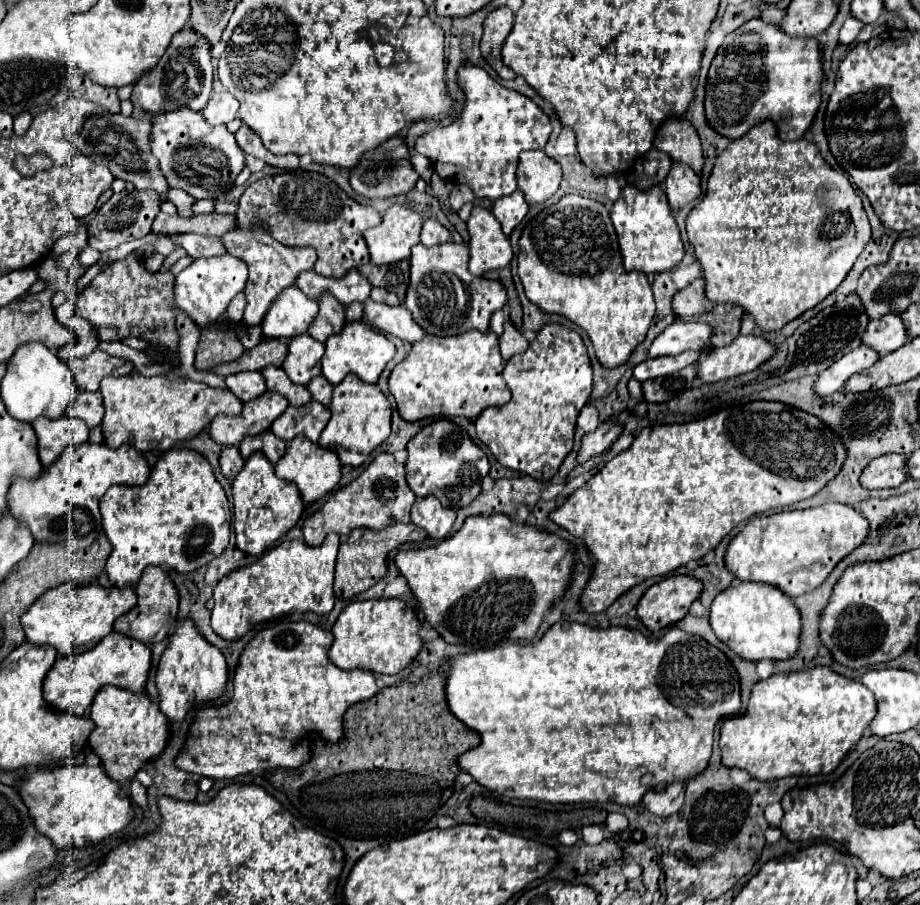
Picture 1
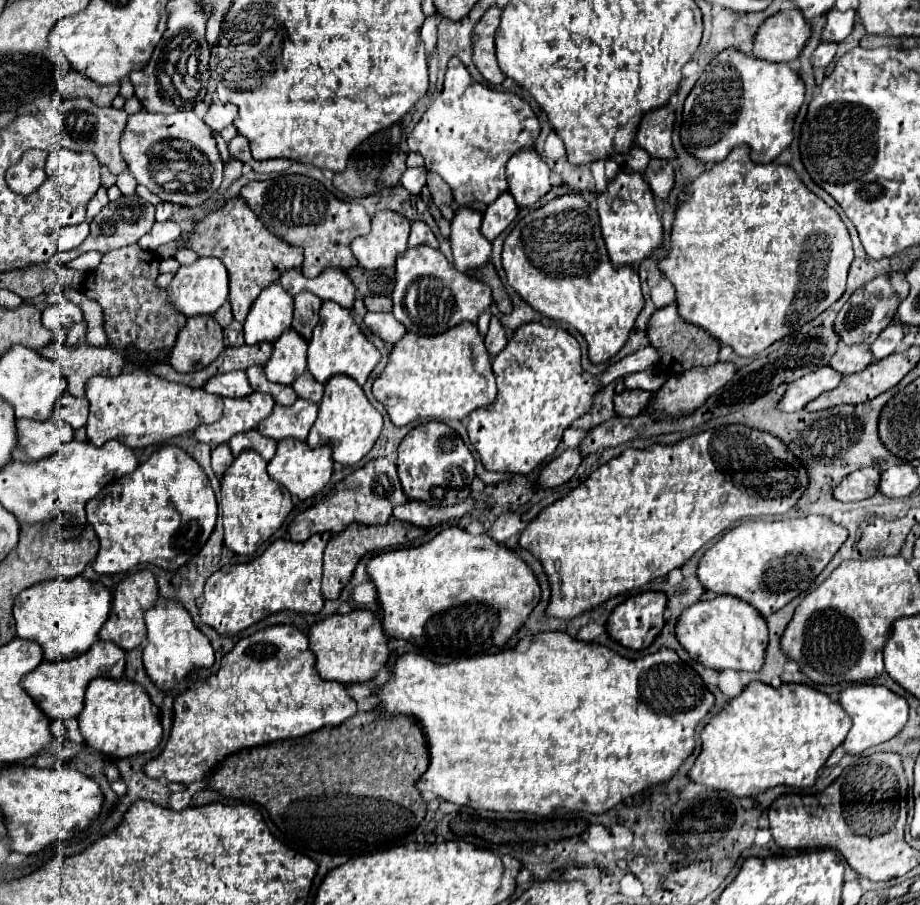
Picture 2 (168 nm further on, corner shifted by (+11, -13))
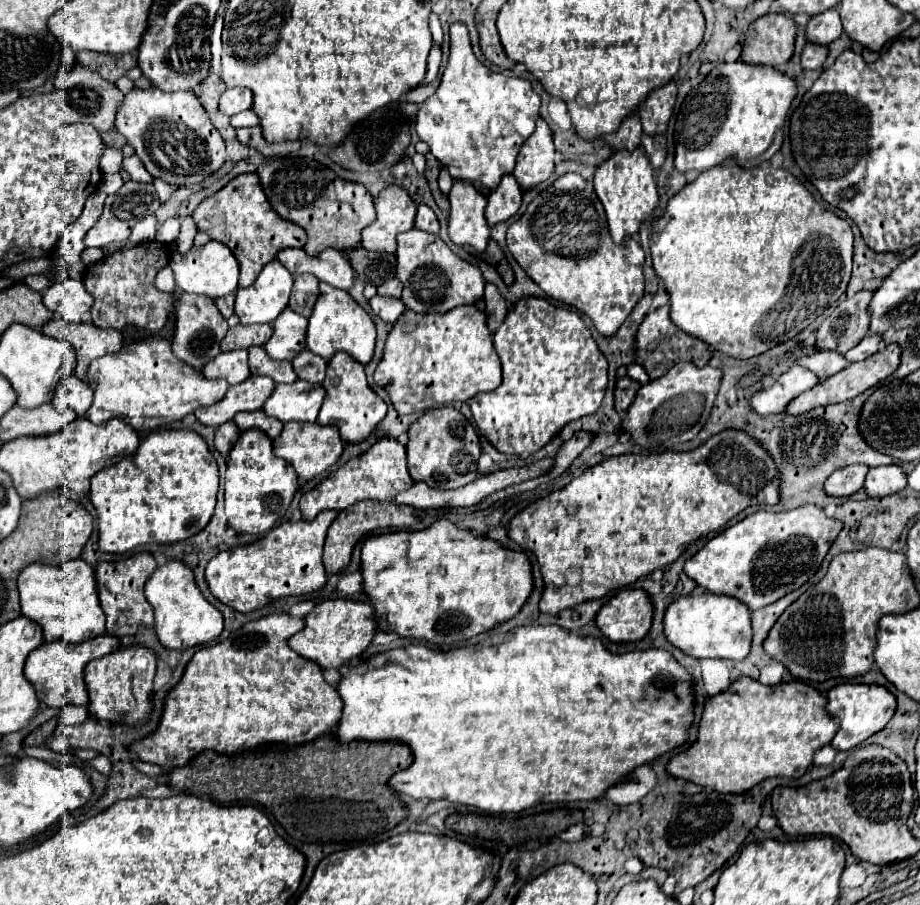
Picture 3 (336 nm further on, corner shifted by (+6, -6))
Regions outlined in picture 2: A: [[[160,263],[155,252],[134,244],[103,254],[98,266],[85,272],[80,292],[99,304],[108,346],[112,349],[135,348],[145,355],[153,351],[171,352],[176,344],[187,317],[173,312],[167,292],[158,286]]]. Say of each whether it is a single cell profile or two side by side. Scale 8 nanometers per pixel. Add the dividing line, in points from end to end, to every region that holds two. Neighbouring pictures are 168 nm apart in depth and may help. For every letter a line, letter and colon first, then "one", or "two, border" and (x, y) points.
A: one

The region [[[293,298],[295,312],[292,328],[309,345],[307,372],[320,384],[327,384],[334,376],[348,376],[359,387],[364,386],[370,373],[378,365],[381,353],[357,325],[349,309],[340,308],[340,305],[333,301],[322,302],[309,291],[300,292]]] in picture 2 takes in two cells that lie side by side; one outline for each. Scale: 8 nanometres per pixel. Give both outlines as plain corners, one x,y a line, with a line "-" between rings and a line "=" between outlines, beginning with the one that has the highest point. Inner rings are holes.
304,291
293,296
295,312
292,320
292,328
299,335
309,342
312,337
312,332
320,321
320,308
322,301
313,293
=
324,301
319,315
320,321
308,342
307,372
310,372
320,384
327,384
334,376
348,376
359,387
364,386
380,361
380,351
357,325
349,309
340,308
340,305
333,301

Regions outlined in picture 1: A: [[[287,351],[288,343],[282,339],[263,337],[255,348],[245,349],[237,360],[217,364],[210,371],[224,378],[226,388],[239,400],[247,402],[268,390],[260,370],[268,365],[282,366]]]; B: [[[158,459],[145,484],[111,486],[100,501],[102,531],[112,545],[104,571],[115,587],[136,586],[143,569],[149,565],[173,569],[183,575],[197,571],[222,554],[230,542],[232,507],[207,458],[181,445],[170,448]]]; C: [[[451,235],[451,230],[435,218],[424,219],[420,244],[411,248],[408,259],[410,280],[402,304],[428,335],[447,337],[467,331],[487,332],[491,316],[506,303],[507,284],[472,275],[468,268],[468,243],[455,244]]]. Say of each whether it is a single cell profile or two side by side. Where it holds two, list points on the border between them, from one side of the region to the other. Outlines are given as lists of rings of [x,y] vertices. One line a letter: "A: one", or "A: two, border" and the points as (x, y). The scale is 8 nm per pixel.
A: two, border (259, 371), (237, 371), (230, 373), (224, 378)
B: one
C: two, border (450, 241), (429, 246), (420, 243)

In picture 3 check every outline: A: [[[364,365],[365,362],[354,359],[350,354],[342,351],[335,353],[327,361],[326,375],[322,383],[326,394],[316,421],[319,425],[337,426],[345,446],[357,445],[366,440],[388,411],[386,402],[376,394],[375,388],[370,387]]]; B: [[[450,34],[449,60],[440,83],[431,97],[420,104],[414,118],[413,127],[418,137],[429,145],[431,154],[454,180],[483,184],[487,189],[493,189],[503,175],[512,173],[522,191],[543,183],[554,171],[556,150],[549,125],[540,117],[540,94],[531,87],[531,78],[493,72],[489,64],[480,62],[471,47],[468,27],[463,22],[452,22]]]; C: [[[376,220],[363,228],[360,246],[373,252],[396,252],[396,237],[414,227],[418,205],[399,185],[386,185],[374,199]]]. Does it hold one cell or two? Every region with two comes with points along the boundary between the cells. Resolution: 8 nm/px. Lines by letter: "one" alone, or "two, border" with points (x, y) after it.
A: one
B: two, border (539, 116), (535, 121), (534, 129), (518, 149), (512, 173)
C: one

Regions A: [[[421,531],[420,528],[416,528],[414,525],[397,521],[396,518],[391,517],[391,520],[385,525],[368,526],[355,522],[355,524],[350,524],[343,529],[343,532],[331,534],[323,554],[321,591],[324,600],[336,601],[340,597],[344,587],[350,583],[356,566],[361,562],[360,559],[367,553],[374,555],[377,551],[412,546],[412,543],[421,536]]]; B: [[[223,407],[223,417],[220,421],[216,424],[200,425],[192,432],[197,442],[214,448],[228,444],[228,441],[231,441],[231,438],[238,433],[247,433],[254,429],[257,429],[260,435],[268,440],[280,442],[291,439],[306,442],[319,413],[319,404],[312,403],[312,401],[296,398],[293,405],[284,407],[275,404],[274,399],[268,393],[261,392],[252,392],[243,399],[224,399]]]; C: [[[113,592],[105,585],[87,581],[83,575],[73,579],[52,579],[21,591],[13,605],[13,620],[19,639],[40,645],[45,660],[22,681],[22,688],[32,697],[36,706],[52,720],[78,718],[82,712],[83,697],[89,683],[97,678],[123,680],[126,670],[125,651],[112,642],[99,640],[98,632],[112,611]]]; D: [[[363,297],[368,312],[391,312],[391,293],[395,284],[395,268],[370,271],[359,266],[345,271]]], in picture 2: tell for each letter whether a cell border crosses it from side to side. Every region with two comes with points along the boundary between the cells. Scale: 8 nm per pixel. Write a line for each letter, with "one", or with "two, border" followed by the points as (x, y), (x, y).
A: one
B: two, border (275, 404), (271, 415), (263, 420), (258, 425), (258, 428)
C: two, border (99, 640), (86, 652), (74, 658), (56, 661), (45, 660)
D: two, border (390, 296), (369, 295), (363, 298)

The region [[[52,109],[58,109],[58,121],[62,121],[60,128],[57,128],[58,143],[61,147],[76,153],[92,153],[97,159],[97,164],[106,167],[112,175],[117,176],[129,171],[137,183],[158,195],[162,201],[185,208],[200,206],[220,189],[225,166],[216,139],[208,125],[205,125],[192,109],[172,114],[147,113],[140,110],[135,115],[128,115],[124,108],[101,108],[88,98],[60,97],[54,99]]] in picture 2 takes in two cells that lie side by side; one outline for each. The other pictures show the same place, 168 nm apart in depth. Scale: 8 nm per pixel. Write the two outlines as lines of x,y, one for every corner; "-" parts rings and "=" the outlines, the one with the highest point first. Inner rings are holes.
56,97
52,103
52,109
58,109
58,143
76,153
92,153
96,157
97,164
106,167
112,175
117,176
124,171
129,171
129,167
124,160
120,149
120,140
123,137
129,115
123,109
113,106
101,108
93,104
88,98
63,98
=
192,109
172,114
147,113
140,110
135,115
129,115
120,140
120,149
129,172
137,183
158,195
162,201
187,208
202,205
220,189
225,166
216,144
216,139
208,125
205,125

